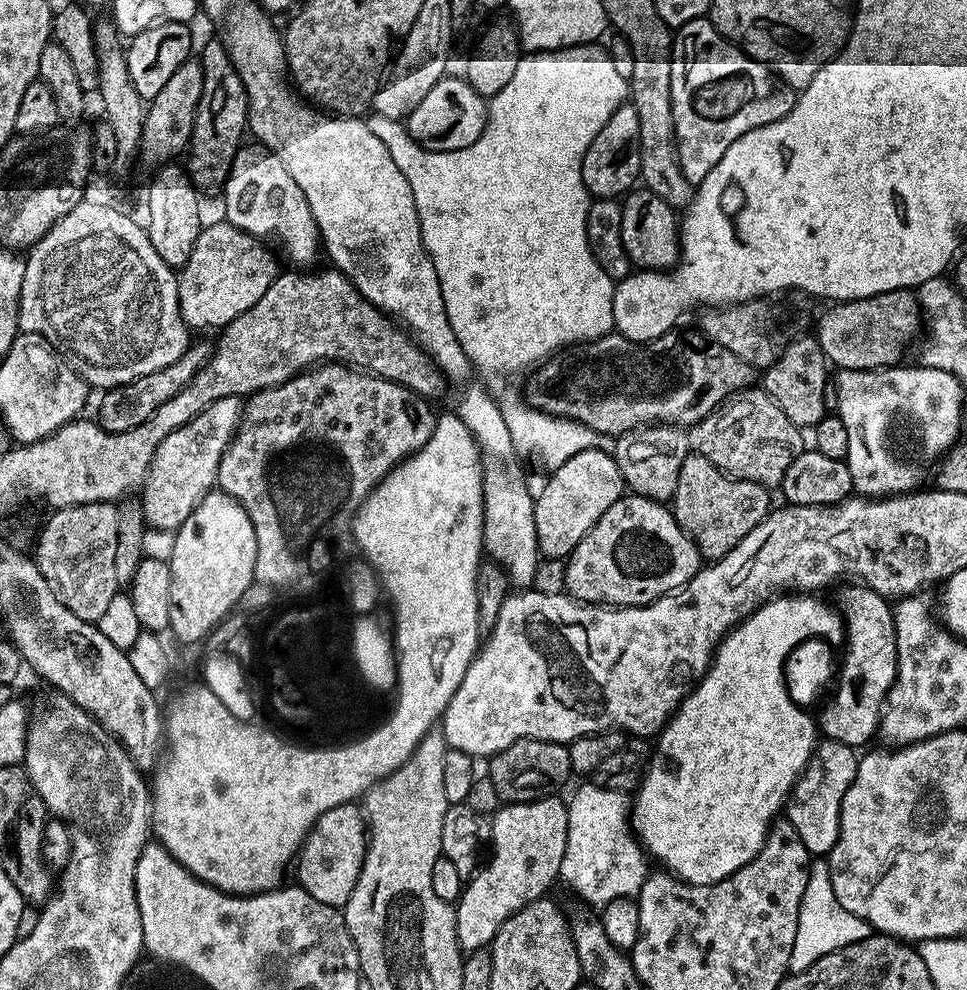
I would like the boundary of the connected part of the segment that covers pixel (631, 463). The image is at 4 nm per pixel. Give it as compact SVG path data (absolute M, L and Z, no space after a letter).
M649 424L643 428L631 428L615 437L615 458L625 485L635 495L645 496L657 502L671 501L678 484L678 470L690 454L688 434L683 427L670 424Z

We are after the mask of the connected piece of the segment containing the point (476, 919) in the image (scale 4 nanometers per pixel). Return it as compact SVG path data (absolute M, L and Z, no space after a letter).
M553 794L521 804L505 803L491 817L492 861L489 862L488 868L481 867L465 883L464 890L460 893L460 899L454 904L457 916L458 942L465 953L487 949L498 934L500 927L506 922L506 918L510 918L518 910L522 910L522 906L547 897L549 895L548 887L554 882L557 883L568 841L568 805L564 800L560 801L560 798L559 795Z

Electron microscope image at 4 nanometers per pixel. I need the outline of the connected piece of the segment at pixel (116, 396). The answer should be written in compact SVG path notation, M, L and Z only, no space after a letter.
M193 343L187 351L173 365L166 366L162 370L154 370L154 374L146 374L137 380L126 382L116 388L110 388L100 397L100 409L94 415L94 420L104 431L122 432L132 431L142 422L155 414L163 403L173 398L183 387L199 374L200 370L207 365L209 361L209 345Z

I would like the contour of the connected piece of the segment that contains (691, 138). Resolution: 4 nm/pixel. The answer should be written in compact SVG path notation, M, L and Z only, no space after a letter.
M711 19L686 22L686 26L675 33L670 62L670 102L676 131L676 157L686 182L693 186L703 182L706 174L718 166L718 158L722 158L722 154L726 154L738 138L742 138L742 134L786 118L796 104L797 95L797 89L785 84L768 65L752 59L731 44L713 26Z

